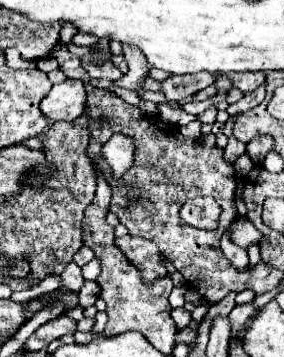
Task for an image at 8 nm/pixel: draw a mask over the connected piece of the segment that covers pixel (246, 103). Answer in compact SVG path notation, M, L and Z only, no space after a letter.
M261 85L259 89L255 89L255 91L243 95L241 101L229 105L229 107L227 107L227 113L229 113L229 115L239 115L239 113L243 113L243 111L253 109L253 107L259 105L263 99L265 99L265 85Z

